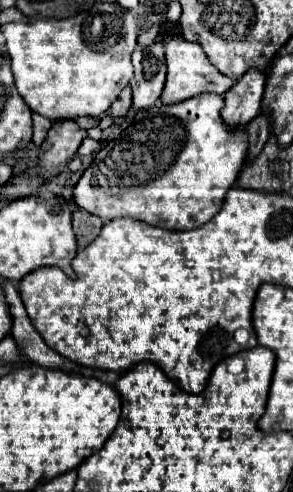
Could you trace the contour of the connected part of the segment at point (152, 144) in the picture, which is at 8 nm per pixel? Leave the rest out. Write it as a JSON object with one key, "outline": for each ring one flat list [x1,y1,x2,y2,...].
{"outline":[[198,94,178,104,156,104,148,110,140,110,134,122,94,156,92,164,84,170,74,186,74,202,80,210,100,216,104,222,114,218,136,218,140,222,164,228,164,230,192,230,208,222,220,208,224,194,234,186,244,162,246,162,246,132,236,134,224,126,220,110,224,98,218,94]]}

